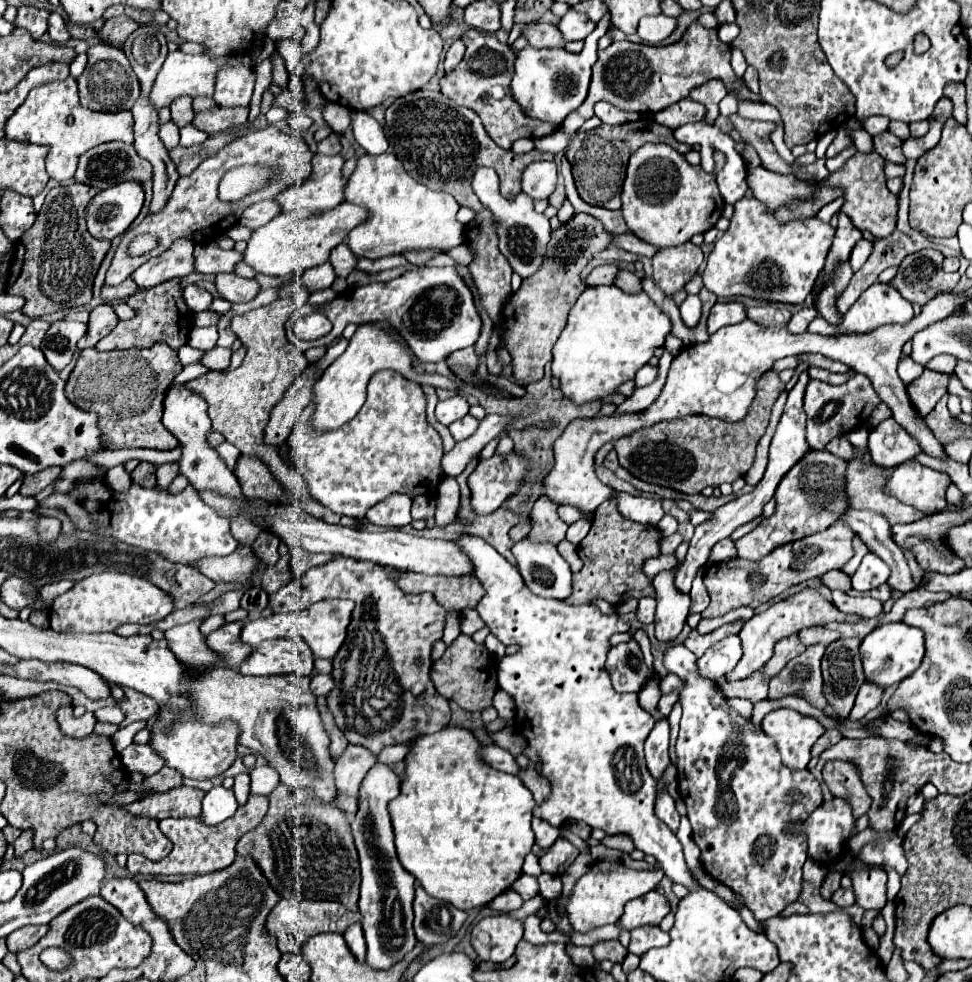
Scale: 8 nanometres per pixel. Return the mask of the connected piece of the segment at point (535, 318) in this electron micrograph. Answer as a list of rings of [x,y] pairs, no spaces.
[[[575,214],[569,222],[559,224],[559,228],[551,230],[551,240],[547,244],[547,260],[543,260],[539,272],[523,280],[521,288],[511,294],[501,312],[501,328],[507,350],[513,358],[513,378],[527,386],[543,378],[545,364],[553,358],[551,350],[565,328],[567,314],[575,304],[577,296],[585,290],[581,280],[583,268],[589,260],[611,244],[611,232],[603,228],[601,220],[595,216]]]

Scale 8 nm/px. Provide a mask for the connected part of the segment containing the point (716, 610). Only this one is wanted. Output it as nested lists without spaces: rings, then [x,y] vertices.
[[[841,522],[831,524],[831,528],[815,534],[805,536],[803,540],[795,540],[791,544],[783,544],[775,548],[769,556],[765,556],[759,562],[749,560],[729,560],[727,564],[711,564],[705,572],[705,586],[711,596],[711,604],[705,612],[701,612],[703,618],[715,618],[723,616],[733,608],[739,608],[743,604],[757,608],[759,604],[771,600],[773,596],[779,596],[783,590],[787,590],[791,584],[805,582],[813,576],[821,576],[821,572],[829,572],[835,568],[843,568],[853,558],[853,530]]]

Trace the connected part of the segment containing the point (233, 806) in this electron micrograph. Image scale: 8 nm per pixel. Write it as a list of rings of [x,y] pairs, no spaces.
[[[217,786],[211,788],[205,798],[203,798],[203,810],[201,810],[201,818],[205,824],[219,824],[223,820],[227,820],[229,816],[235,814],[235,810],[239,808],[233,790]]]

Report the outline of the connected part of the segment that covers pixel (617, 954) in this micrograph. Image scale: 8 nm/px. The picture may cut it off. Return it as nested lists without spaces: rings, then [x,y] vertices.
[[[603,940],[591,946],[595,960],[611,960],[611,962],[621,962],[627,954],[627,948],[619,944],[619,940]]]

